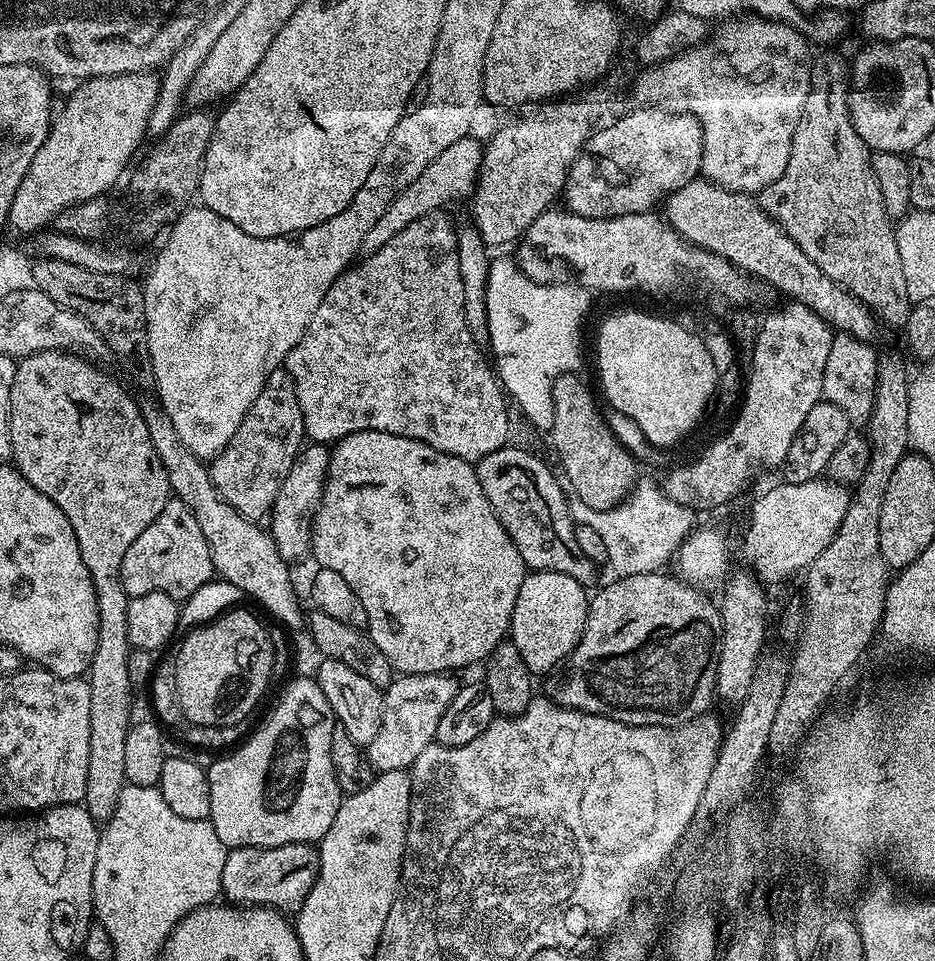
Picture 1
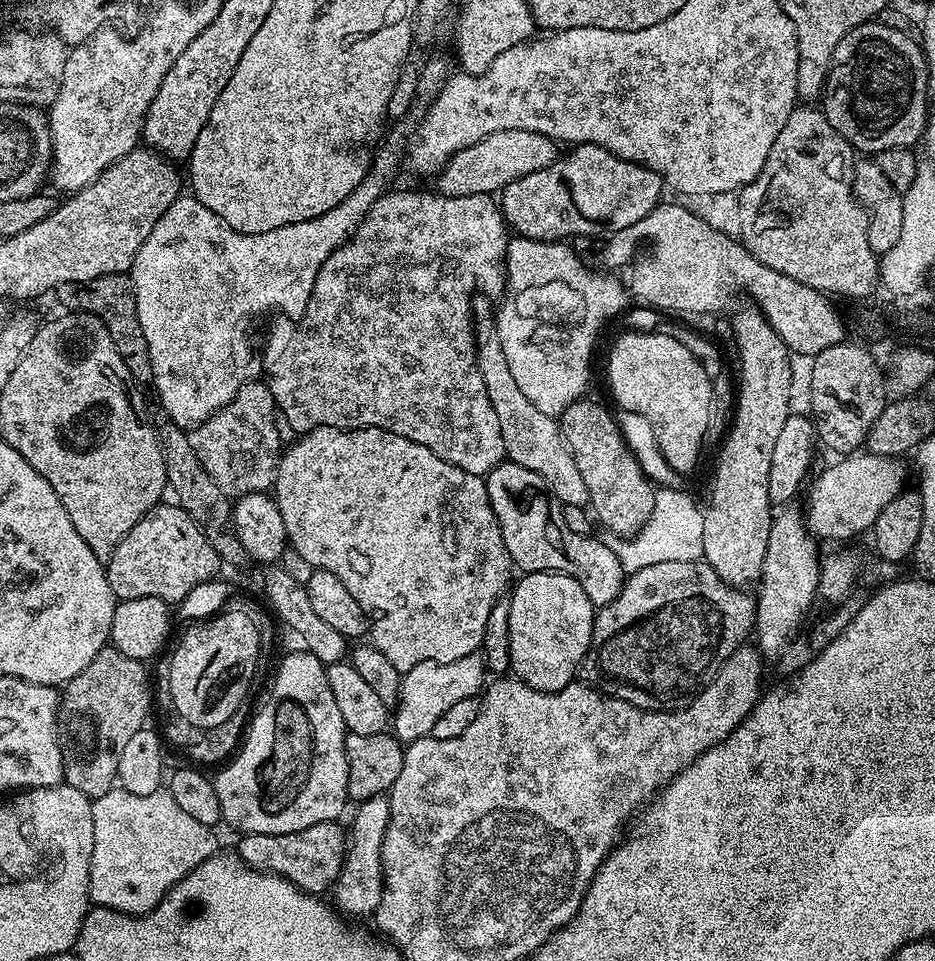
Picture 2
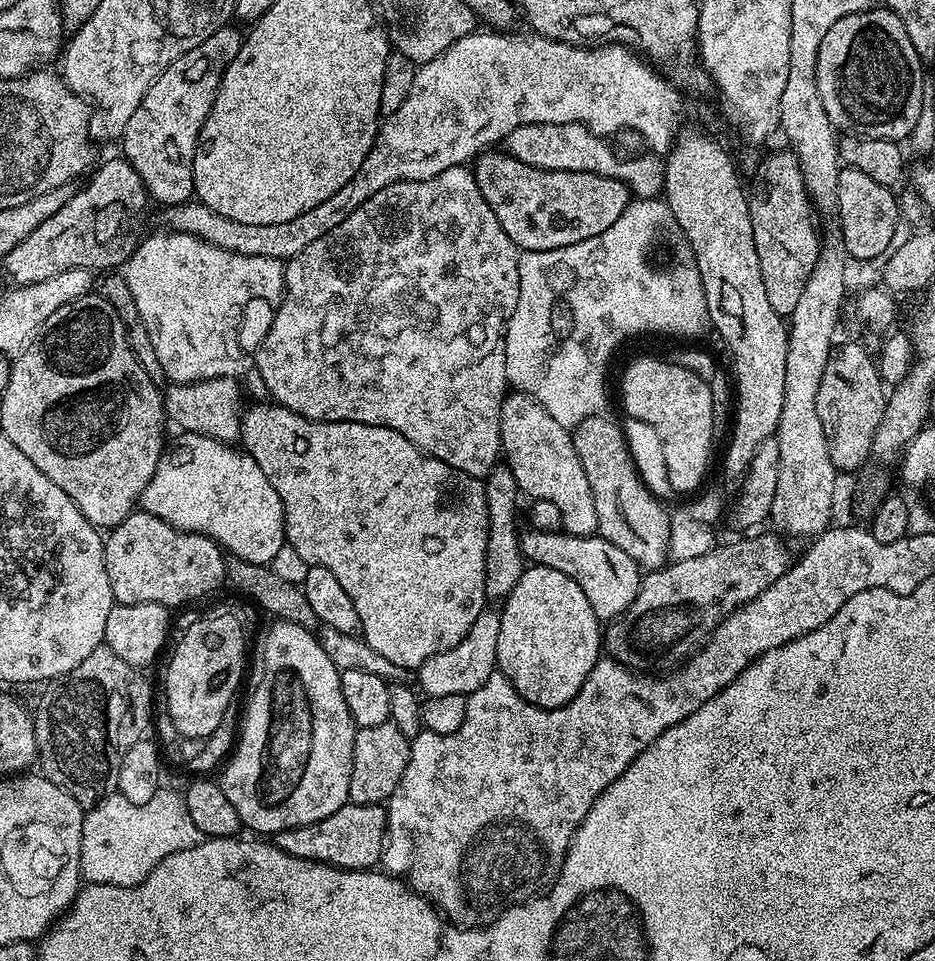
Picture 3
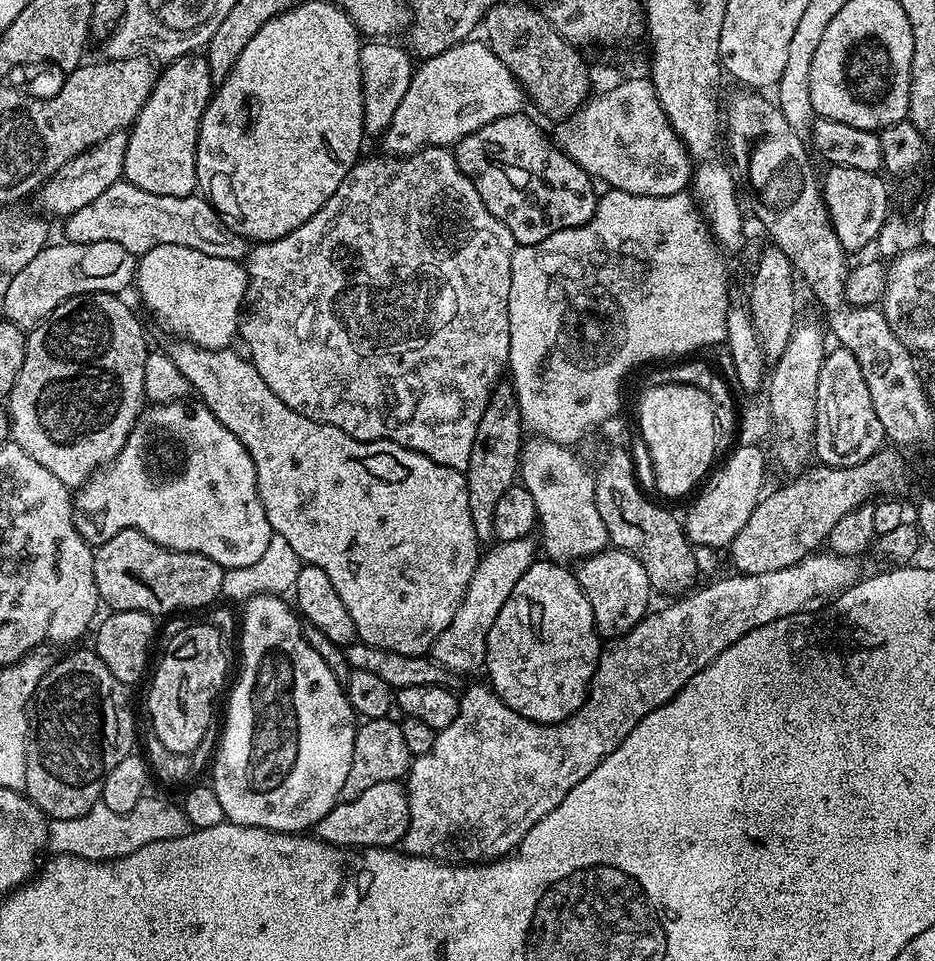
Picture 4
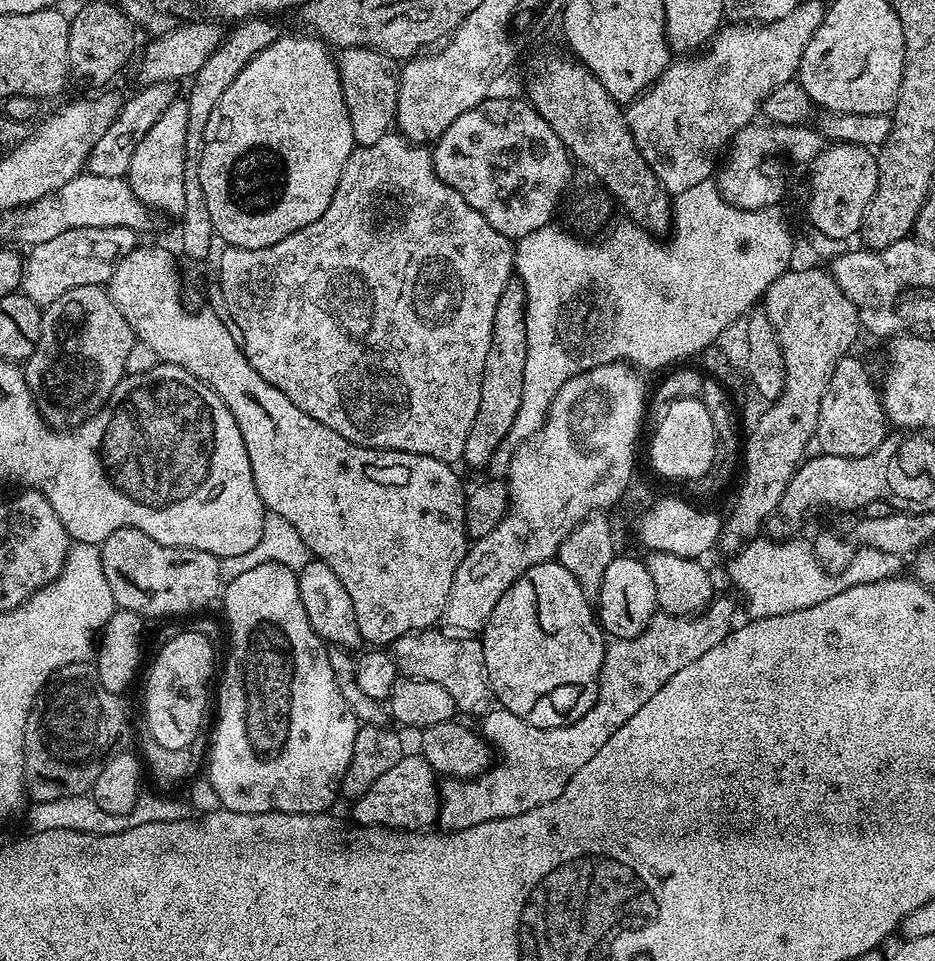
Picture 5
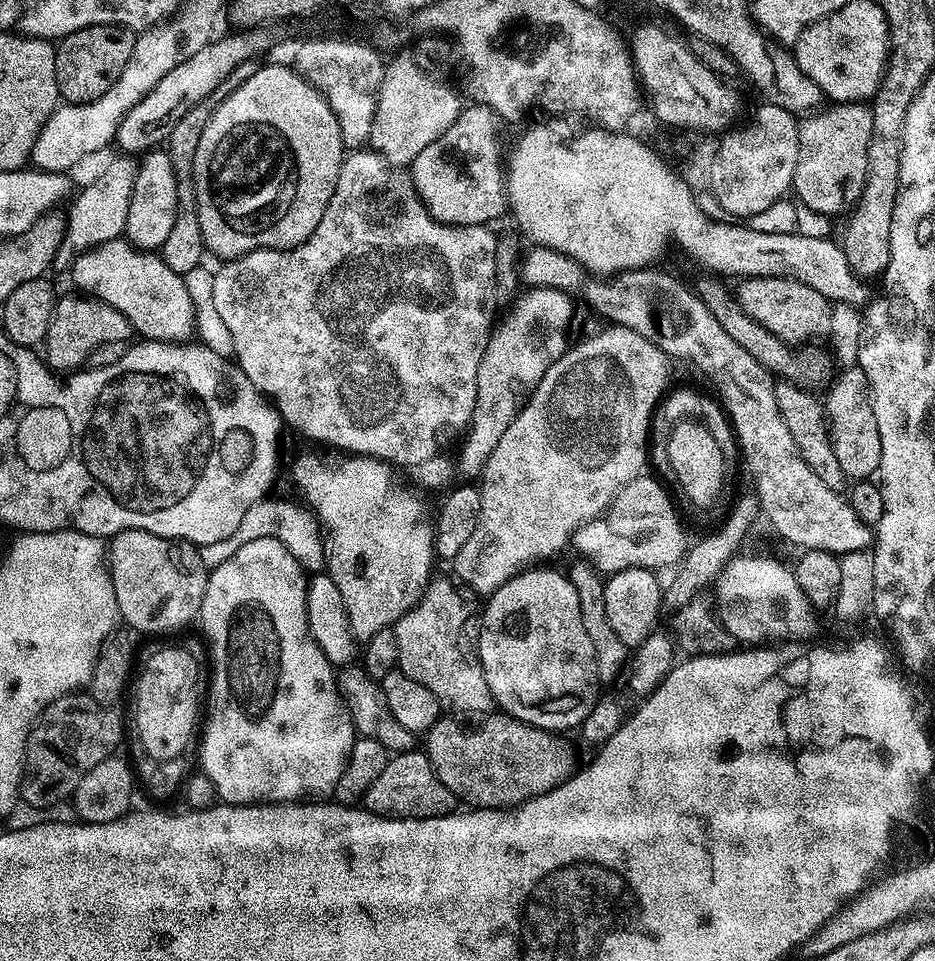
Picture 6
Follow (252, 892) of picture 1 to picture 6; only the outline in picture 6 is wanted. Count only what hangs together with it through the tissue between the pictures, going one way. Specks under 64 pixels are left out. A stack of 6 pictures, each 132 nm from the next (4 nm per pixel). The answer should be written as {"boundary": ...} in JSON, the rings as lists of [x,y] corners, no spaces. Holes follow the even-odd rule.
{"boundary":[[[409,750],[395,753],[389,759],[386,770],[382,770],[374,786],[366,790],[362,804],[376,816],[425,820],[453,815],[455,808],[452,807],[457,807],[458,801],[453,792],[442,786],[442,778],[434,774],[434,766],[430,766],[428,755],[423,750]]]}

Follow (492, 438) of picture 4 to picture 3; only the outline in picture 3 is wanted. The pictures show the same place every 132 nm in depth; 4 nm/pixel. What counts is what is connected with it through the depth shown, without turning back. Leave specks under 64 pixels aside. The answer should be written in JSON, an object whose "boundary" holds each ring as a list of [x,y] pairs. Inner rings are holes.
{"boundary":[[[497,463],[495,468],[483,477],[484,497],[488,511],[488,538],[486,540],[486,590],[485,597],[489,601],[507,600],[509,594],[518,586],[518,578],[522,578],[526,561],[520,545],[521,529],[516,528],[516,503],[522,499],[522,493],[514,474],[507,463]]]}

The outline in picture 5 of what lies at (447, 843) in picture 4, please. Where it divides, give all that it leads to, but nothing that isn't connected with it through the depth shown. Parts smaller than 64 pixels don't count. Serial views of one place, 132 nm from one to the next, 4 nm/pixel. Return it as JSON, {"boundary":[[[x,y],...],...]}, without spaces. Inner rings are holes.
{"boundary":[[[716,598],[697,615],[657,614],[642,634],[625,640],[613,639],[604,649],[594,706],[590,706],[582,718],[566,726],[530,726],[499,706],[483,713],[479,731],[495,751],[496,748],[500,751],[500,765],[474,780],[448,778],[440,784],[439,827],[454,833],[554,802],[554,798],[564,793],[570,778],[574,778],[574,774],[578,774],[578,770],[582,770],[582,766],[606,746],[610,734],[614,734],[618,726],[634,718],[634,714],[638,714],[638,710],[642,710],[642,706],[646,706],[646,702],[650,702],[650,698],[654,698],[654,694],[658,694],[678,670],[690,666],[690,662],[698,662],[706,650],[714,650],[714,646],[721,644],[733,624],[731,602]]]}

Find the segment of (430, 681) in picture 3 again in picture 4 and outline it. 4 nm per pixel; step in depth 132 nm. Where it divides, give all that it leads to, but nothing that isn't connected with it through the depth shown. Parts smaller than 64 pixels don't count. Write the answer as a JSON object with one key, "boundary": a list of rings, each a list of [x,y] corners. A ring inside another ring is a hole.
{"boundary":[[[532,538],[497,543],[495,547],[481,555],[450,626],[446,626],[443,634],[432,643],[431,659],[449,673],[472,672],[484,664],[490,626],[494,626],[498,610],[506,606],[506,598],[510,598],[510,590],[514,590],[518,578],[522,578],[522,574],[526,574],[529,566],[538,559],[538,544]]]}

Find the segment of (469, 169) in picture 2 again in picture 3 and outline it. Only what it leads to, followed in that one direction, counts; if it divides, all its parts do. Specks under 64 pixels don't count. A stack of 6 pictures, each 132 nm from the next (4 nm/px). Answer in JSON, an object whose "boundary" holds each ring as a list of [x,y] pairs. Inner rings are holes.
{"boundary":[[[523,124],[508,135],[506,151],[520,162],[542,170],[555,172],[589,172],[599,176],[618,178],[636,198],[656,198],[664,190],[664,170],[655,155],[632,156],[623,160],[605,137],[595,136],[585,124]]]}

